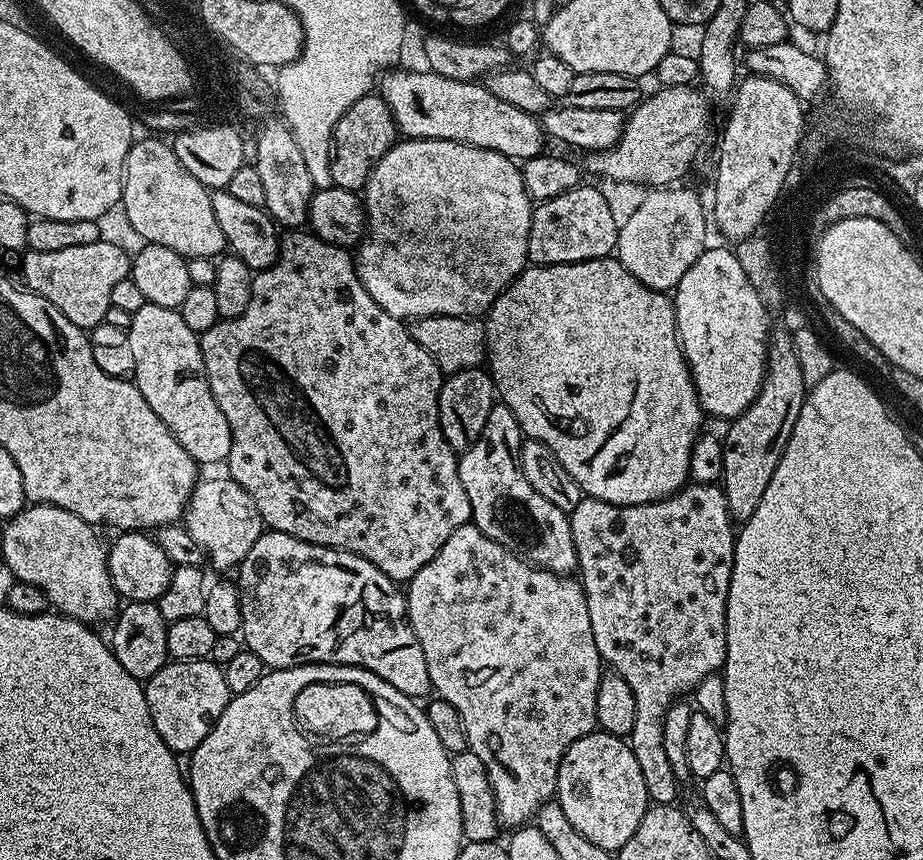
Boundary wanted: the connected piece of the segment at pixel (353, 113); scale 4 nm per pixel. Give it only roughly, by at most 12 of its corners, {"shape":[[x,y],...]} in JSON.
{"shape":[[358,98],[332,135],[333,185],[359,193],[397,143],[390,106]]}

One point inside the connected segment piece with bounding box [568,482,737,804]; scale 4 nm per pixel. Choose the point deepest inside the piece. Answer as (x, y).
(656, 576)

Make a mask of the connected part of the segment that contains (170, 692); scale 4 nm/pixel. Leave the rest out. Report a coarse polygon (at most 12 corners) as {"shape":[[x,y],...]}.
{"shape":[[172,660],[144,684],[154,730],[190,754],[230,699],[223,667]]}

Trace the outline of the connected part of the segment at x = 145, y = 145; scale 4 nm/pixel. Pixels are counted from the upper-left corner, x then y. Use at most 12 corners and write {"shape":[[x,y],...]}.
{"shape":[[167,139],[133,143],[122,205],[149,244],[225,251],[212,192]]}

